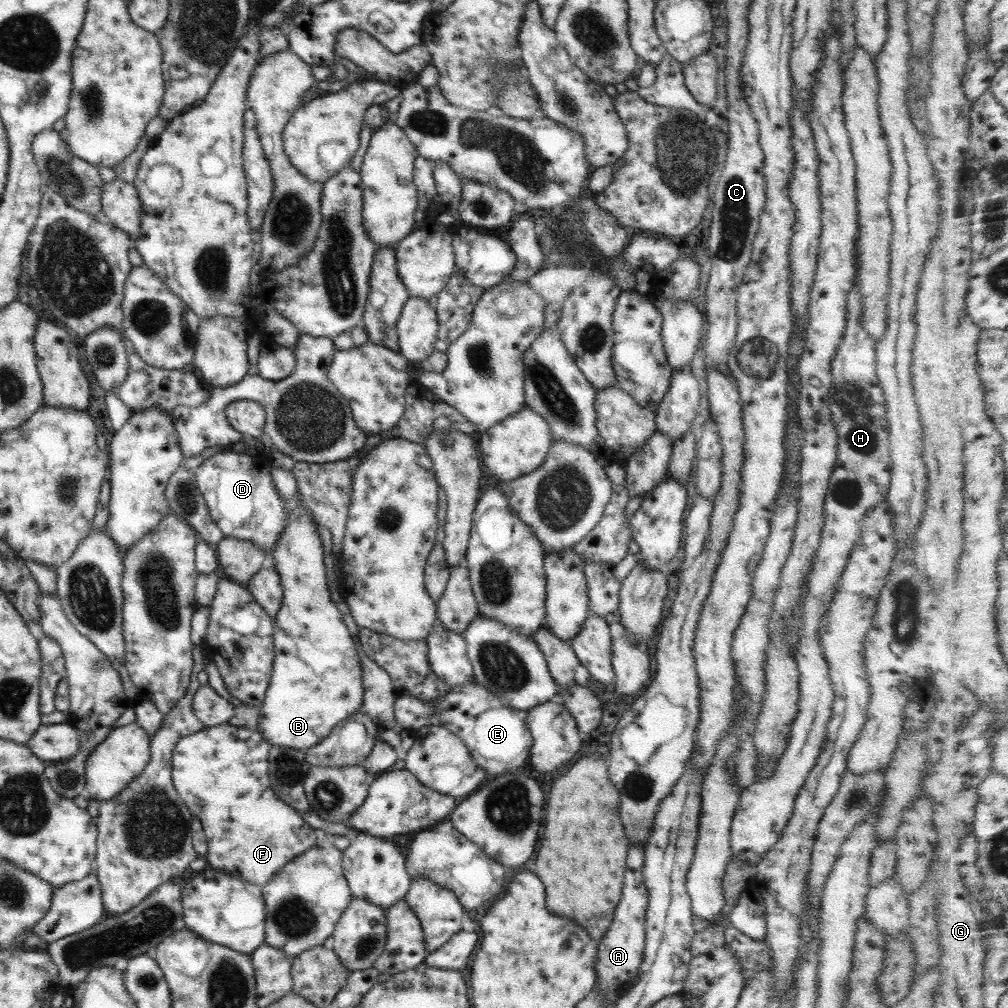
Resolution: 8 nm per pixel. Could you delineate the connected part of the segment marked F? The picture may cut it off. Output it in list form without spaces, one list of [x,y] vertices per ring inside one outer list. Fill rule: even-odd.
[[[229,722],[204,727],[200,732],[180,738],[174,747],[171,760],[173,786],[195,820],[203,827],[208,867],[252,882],[261,888],[270,882],[282,867],[287,866],[288,862],[310,850],[320,836],[300,817],[296,809],[274,795],[269,781],[271,747],[258,730]]]

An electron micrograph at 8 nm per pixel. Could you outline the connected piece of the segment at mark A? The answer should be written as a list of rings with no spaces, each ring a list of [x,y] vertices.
[[[632,844],[632,846],[636,848],[628,850],[628,862],[626,862],[628,866],[624,874],[624,890],[622,890],[620,902],[615,908],[611,926],[597,943],[595,988],[610,1002],[624,996],[633,987],[639,973],[639,966],[643,961],[645,947],[645,914],[649,901],[642,871],[645,850],[644,846],[639,844]]]

